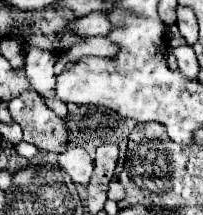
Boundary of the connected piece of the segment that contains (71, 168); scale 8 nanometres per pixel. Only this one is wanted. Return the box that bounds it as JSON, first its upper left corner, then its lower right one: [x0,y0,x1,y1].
[58,136,94,184]

